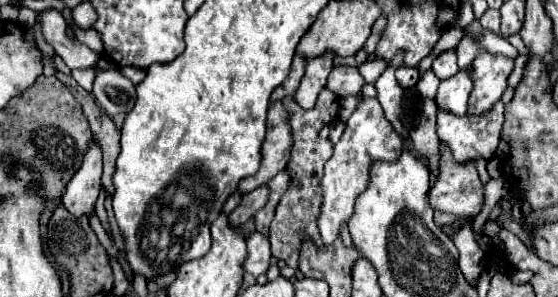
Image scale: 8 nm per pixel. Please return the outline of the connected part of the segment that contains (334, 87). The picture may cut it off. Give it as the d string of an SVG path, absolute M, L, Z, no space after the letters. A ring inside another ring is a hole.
M347 65L333 67L333 71L329 75L329 81L327 81L327 89L337 93L339 97L357 95L363 85L365 85L365 81L359 75L357 67L347 67Z

